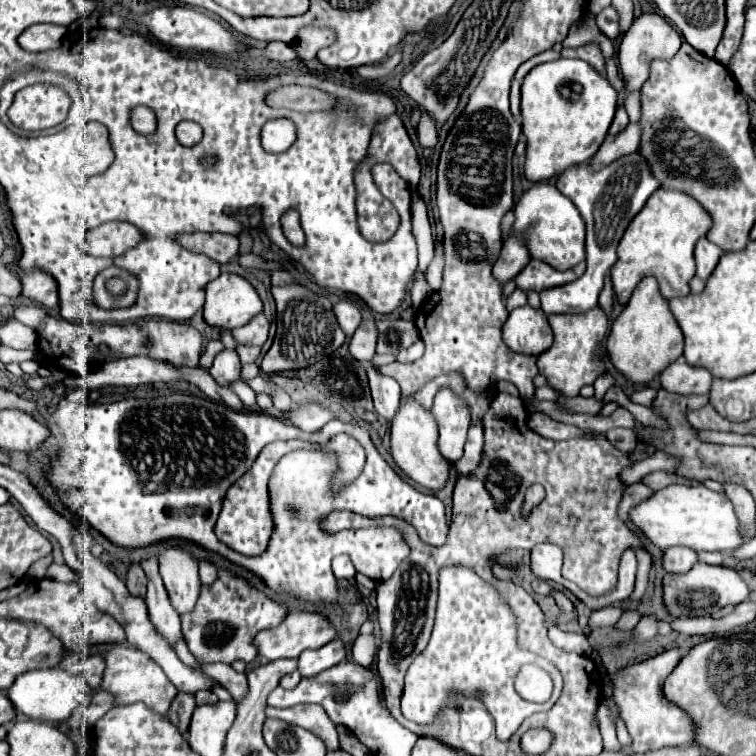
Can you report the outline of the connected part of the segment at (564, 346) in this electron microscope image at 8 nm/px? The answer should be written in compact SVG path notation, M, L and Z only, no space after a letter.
M595 306L587 314L549 316L549 324L555 332L555 342L547 352L537 356L539 374L545 376L547 386L551 386L557 394L579 396L579 390L585 384L593 384L595 378L605 372L605 364L593 360L593 350L597 342L601 342L607 334L607 316L599 306Z

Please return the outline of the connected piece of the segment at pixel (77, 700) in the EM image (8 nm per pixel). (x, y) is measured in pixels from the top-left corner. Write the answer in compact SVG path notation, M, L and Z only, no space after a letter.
M41 668L41 670L29 670L15 678L13 686L7 690L7 698L15 706L17 712L21 712L25 718L41 720L41 722L63 722L67 720L77 706L87 706L91 702L91 688L81 676L69 674L61 668Z

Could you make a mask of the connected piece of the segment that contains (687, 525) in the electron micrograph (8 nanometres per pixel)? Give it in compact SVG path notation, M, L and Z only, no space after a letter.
M669 484L653 492L647 500L639 502L629 512L629 520L641 534L645 534L661 550L667 550L671 546L685 546L697 552L701 550L731 552L733 548L743 544L733 504L725 494L713 492L705 486Z

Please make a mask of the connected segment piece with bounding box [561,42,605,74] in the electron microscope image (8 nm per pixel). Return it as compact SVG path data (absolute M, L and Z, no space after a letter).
M585 44L585 46L579 46L579 48L563 48L561 50L561 56L563 58L579 58L579 60L585 60L587 64L591 64L599 74L605 74L605 58L601 54L601 48L599 44Z

